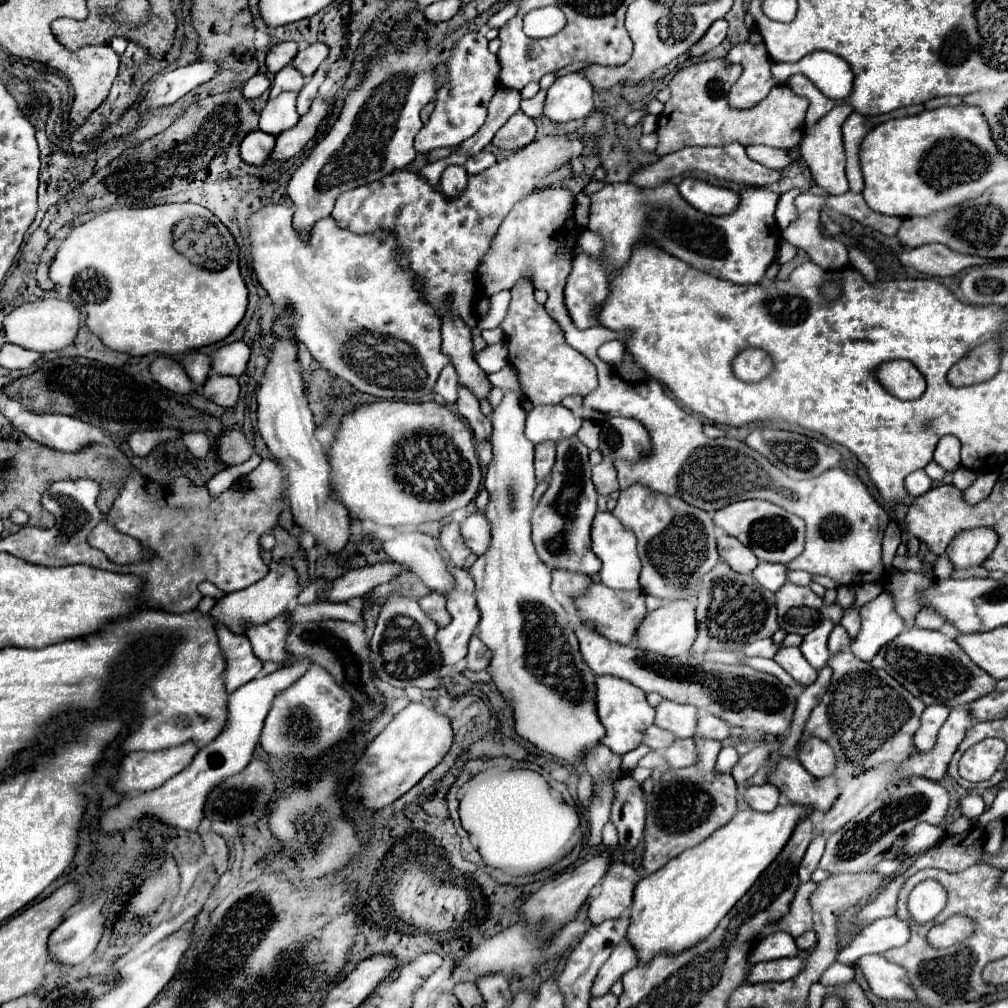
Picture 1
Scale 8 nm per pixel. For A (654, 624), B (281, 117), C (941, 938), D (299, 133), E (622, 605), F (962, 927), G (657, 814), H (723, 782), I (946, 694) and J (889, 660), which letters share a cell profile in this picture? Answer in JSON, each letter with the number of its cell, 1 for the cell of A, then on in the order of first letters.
{"A":1,"B":2,"C":3,"D":4,"E":5,"F":3,"G":6,"H":6,"I":7,"J":7}

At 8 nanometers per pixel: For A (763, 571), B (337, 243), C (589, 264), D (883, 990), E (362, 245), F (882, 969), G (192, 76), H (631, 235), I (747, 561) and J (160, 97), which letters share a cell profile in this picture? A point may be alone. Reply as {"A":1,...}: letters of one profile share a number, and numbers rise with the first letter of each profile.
{"A":1,"B":2,"C":3,"D":4,"E":2,"F":4,"G":5,"H":3,"I":6,"J":5}

